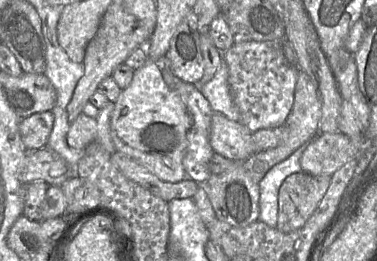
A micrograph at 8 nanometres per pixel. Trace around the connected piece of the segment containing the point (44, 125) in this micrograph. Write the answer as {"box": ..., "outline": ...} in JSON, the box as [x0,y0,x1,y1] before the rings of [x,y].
{"box":[19,111,54,151],"outline":[[[52,111],[35,113],[20,120],[19,131],[26,149],[35,151],[47,146],[53,124],[54,115]]]}

